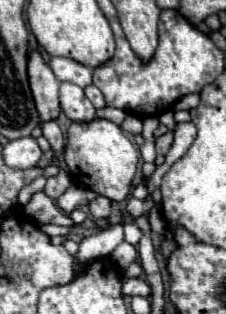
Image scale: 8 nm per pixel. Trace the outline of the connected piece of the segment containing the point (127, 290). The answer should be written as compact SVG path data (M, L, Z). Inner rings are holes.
M143 276L141 278L123 278L123 294L125 296L149 298L151 286L149 286L149 282Z

